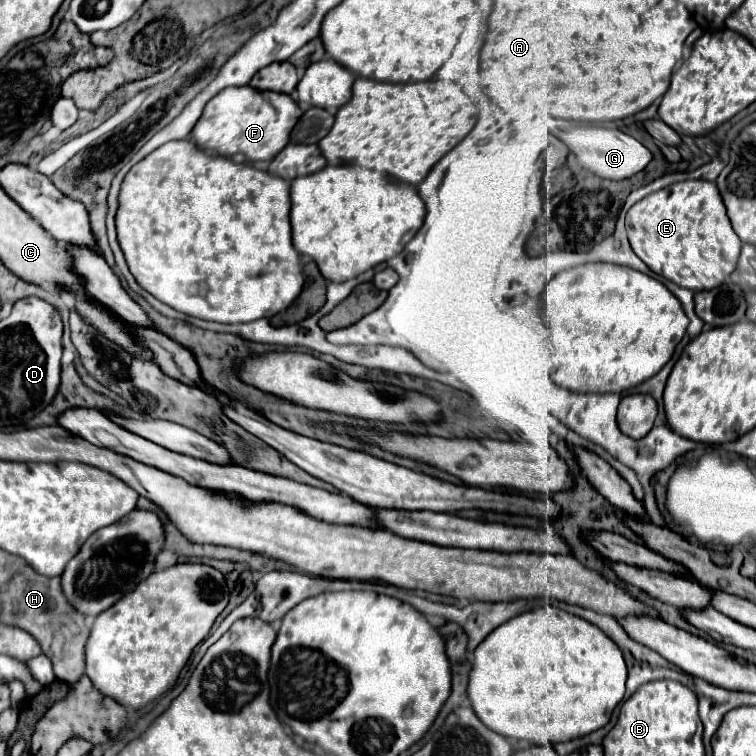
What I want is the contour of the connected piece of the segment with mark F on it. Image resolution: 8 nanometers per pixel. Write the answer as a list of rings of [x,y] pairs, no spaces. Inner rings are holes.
[[[249,85],[229,87],[205,105],[191,137],[201,149],[211,149],[221,157],[243,153],[251,161],[271,161],[289,143],[289,133],[301,115],[303,111],[289,95],[275,91],[255,91]]]

